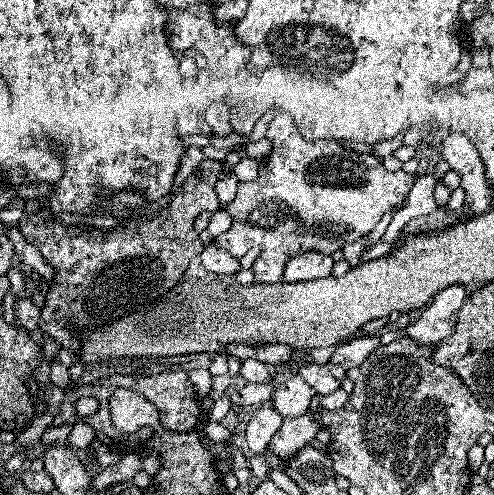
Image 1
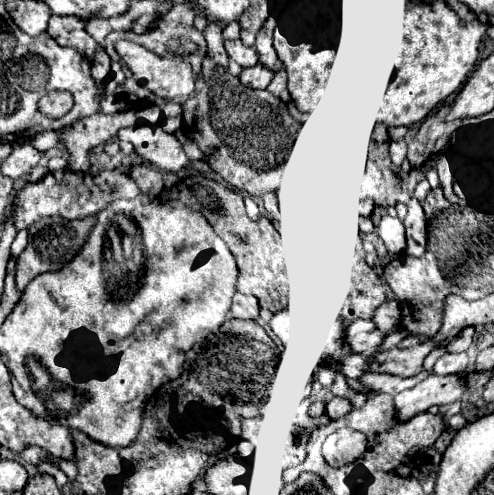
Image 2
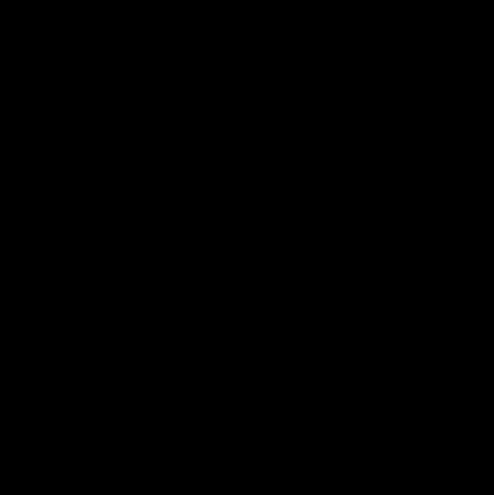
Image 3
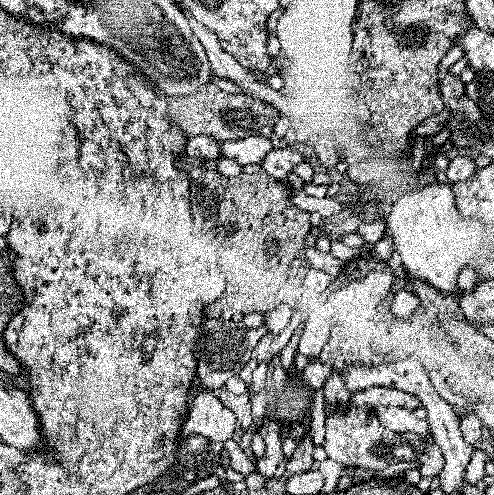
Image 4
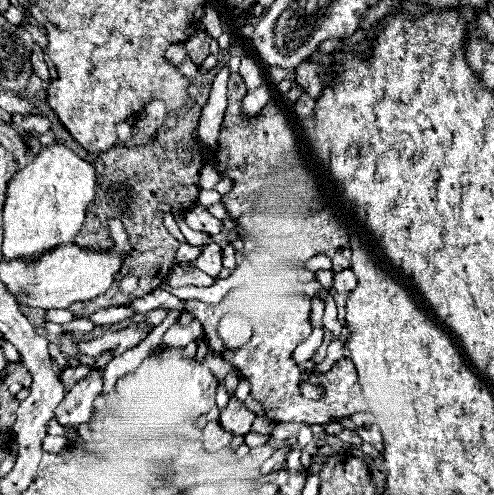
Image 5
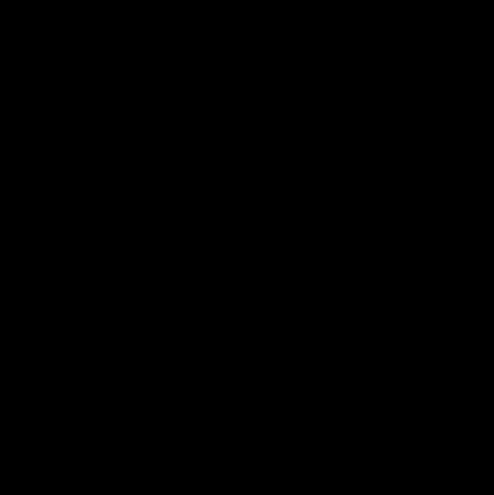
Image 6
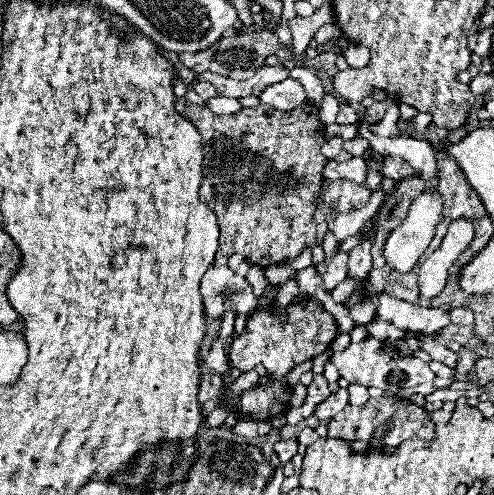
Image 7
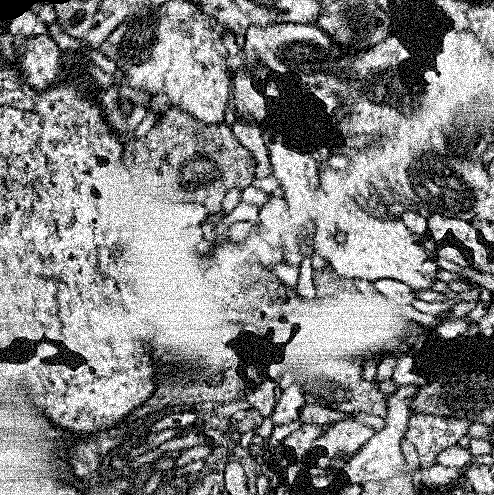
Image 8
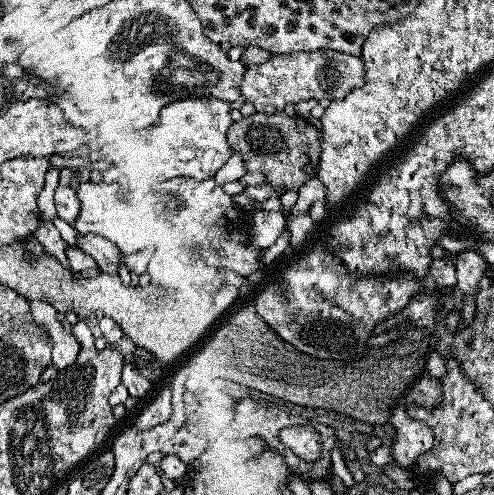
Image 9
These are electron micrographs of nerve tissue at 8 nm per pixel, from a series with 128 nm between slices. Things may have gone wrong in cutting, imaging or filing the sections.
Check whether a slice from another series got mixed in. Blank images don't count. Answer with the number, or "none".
2

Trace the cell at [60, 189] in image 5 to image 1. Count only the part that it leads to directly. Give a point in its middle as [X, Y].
[333, 196]

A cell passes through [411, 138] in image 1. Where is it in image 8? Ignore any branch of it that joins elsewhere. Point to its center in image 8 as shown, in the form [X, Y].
[388, 86]

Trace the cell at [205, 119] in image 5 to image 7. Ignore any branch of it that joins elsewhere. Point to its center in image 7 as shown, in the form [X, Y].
[327, 111]

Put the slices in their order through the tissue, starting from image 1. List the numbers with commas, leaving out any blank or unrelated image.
1, 9, 8, 4, 7, 5

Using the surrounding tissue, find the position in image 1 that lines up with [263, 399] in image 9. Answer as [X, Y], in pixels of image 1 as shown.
[178, 371]

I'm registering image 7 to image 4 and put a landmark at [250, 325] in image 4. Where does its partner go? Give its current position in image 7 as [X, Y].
[247, 270]

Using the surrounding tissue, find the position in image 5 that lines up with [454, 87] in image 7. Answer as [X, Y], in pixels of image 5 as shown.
[77, 88]

